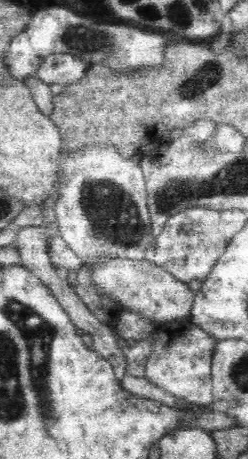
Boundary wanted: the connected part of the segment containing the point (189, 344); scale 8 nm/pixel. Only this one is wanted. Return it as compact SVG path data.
M122 312L118 316L116 324L116 335L127 340L152 340L150 355L148 355L147 364L145 365L145 378L164 389L166 393L174 395L178 399L185 399L192 407L190 409L178 410L184 414L198 414L198 405L200 407L211 408L214 403L213 381L211 380L211 365L213 360L213 349L218 345L219 341L216 338L208 335L198 326L191 322L191 316L184 317L180 321L174 323L154 323L148 321L145 317L134 312Z

